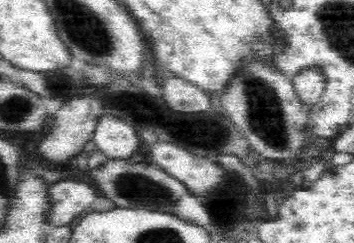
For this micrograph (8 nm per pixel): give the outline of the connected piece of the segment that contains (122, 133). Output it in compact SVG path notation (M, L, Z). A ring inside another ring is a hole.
M111 109L99 119L94 132L92 141L94 141L96 149L105 153L109 158L127 159L141 145L139 138L142 135L137 135L135 127L131 127L125 121L116 118L111 113Z

